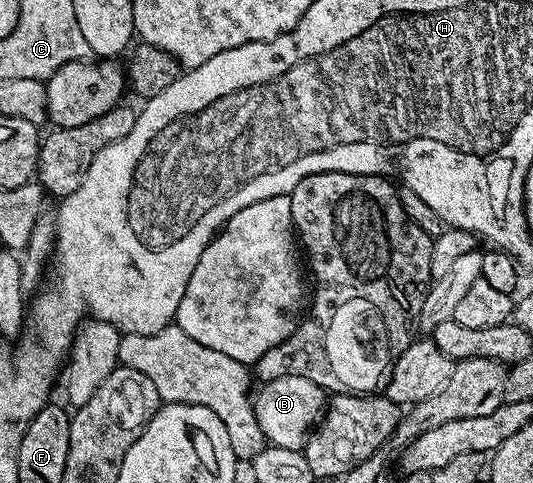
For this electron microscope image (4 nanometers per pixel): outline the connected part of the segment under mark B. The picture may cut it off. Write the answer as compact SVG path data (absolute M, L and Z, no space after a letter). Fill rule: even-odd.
M288 376L264 381L261 389L252 393L253 413L259 422L259 430L272 447L302 451L311 429L327 407L327 393L311 378Z

